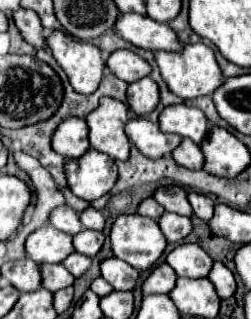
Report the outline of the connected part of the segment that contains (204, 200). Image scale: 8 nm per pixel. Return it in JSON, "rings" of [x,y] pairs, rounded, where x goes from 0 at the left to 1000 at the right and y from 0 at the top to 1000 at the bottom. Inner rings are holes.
{"rings":[[[749,602],[749,627],[757,627],[765,652],[773,652],[773,671],[781,671],[797,690],[829,696],[829,690],[845,683],[845,658],[853,658],[853,627],[845,627],[845,621],[829,621],[829,614],[813,614],[813,608]]]}

